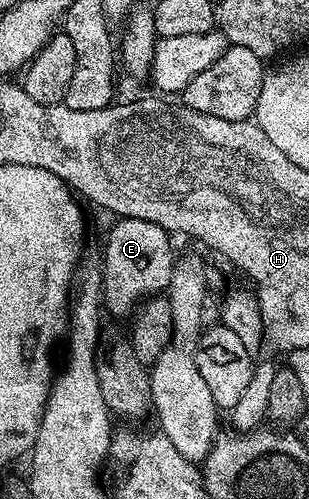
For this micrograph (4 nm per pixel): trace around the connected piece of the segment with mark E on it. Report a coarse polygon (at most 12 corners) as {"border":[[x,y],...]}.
{"border":[[113,222],[102,303],[129,318],[170,288],[176,256],[156,223]]}

